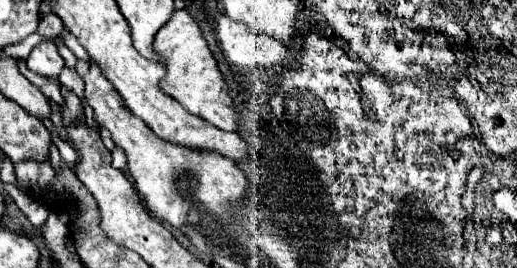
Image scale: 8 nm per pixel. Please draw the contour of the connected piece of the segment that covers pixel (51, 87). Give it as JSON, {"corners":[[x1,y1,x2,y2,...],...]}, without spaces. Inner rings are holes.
{"corners":[[19,60,19,70,21,70,21,74,23,74,29,82,33,82,49,100,53,100,53,102,59,104,59,106,65,104,65,98,63,98,63,94,61,94,61,84,59,84,57,80,45,78,45,76,39,76,39,74,33,74,31,70,27,70,25,60]]}

